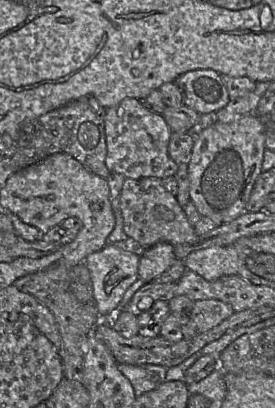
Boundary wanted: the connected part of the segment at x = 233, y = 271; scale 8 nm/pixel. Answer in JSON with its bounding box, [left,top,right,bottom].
[183,244,238,281]

